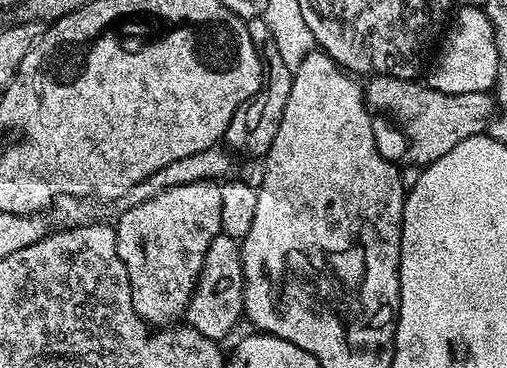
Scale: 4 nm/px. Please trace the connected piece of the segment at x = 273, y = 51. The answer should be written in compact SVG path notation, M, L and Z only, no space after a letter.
M262 17L248 19L249 37L255 43L259 54L259 62L263 64L264 77L259 92L249 101L245 101L233 113L233 121L229 121L229 129L225 136L225 143L232 152L240 151L243 155L266 156L267 150L273 145L273 137L277 137L277 125L281 125L281 117L285 113L285 101L289 101L291 76L293 71L281 59L280 50Z

